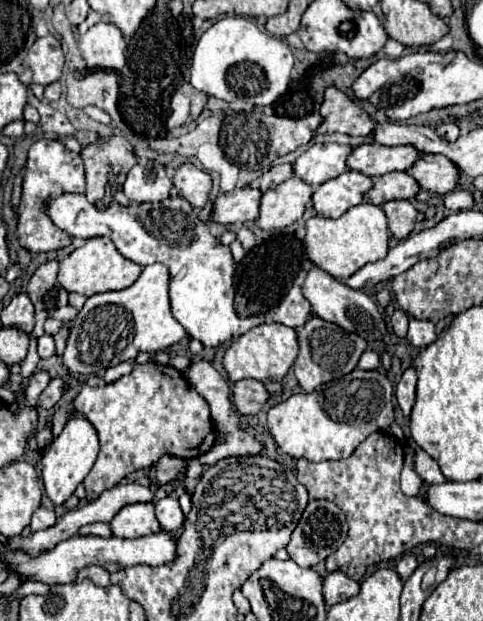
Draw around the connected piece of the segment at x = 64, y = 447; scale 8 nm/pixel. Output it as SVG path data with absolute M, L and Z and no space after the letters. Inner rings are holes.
M71 412L65 428L53 440L51 448L43 456L45 490L55 506L61 506L75 492L77 484L83 482L83 478L89 474L91 466L95 464L97 454L99 454L99 438L97 438L95 428L91 426L89 420L85 420L85 416L81 416L79 412Z

